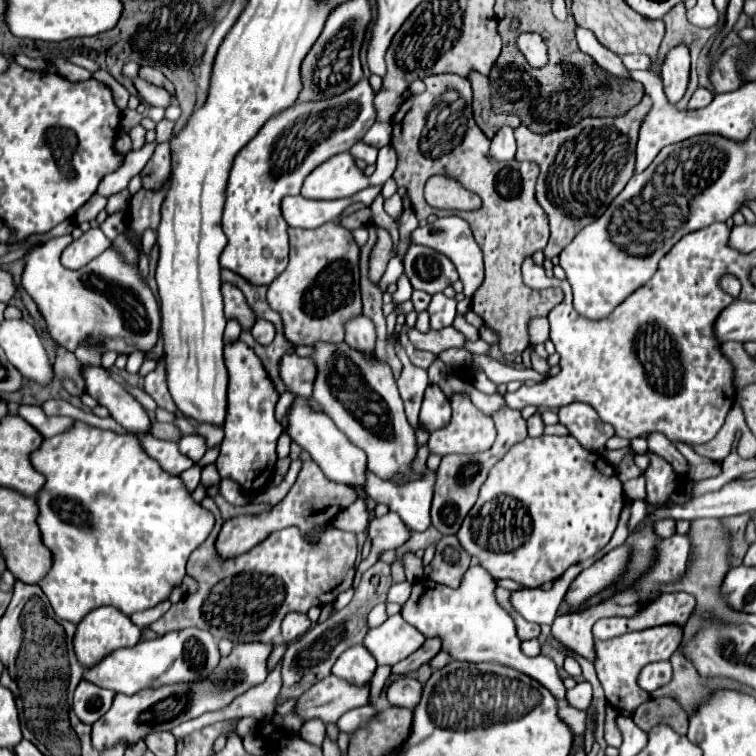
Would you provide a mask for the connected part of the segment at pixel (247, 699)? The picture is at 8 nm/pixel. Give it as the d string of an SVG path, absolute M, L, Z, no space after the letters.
M282 660L268 674L268 678L266 678L264 684L260 684L256 688L250 688L248 692L244 692L242 696L238 696L224 710L210 712L210 714L204 714L200 718L188 720L188 722L176 726L172 730L172 734L176 738L184 738L186 734L190 734L194 730L200 730L200 728L204 728L208 724L216 724L216 722L224 722L224 720L234 720L234 718L248 718L250 716L250 718L254 718L258 722L270 720L274 716L274 702L276 702L276 698L280 694L280 688L282 688L280 664L282 664Z

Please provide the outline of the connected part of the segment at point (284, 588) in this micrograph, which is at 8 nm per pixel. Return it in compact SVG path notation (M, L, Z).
M204 498L202 506L213 514L215 524L206 542L190 554L186 566L186 574L198 582L198 590L184 594L180 602L172 604L162 618L148 626L158 636L184 628L200 628L212 632L218 640L228 638L234 644L274 642L280 632L280 622L288 612L308 612L312 606L332 604L340 592L352 588L358 552L356 534L330 528L322 540L312 546L302 540L296 528L286 528L274 532L242 556L218 558L214 542L224 520L212 498Z

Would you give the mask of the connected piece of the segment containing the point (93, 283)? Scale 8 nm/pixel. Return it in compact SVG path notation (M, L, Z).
M60 236L52 238L46 244L40 244L32 248L32 252L24 258L26 268L22 274L22 286L32 296L34 304L40 308L40 314L44 316L46 328L52 332L52 338L66 348L68 352L74 352L82 342L88 344L100 344L106 352L118 352L118 354L132 354L134 350L142 350L144 354L150 352L158 342L158 330L160 330L160 308L158 300L148 288L146 280L140 276L140 270L136 264L128 264L124 256L120 256L118 248L108 246L100 256L90 260L80 270L66 270L60 264L62 250L72 242L72 236Z

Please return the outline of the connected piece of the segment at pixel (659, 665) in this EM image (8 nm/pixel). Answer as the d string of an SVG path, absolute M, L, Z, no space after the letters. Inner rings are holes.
M661 661L644 666L638 676L638 682L640 682L640 688L646 688L648 692L652 692L652 690L658 690L660 686L668 684L670 678L672 678L670 661Z

